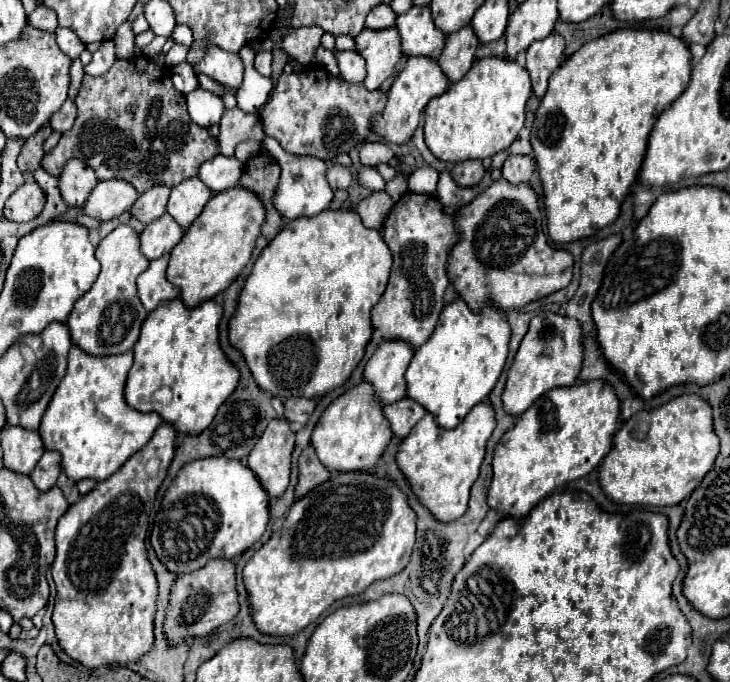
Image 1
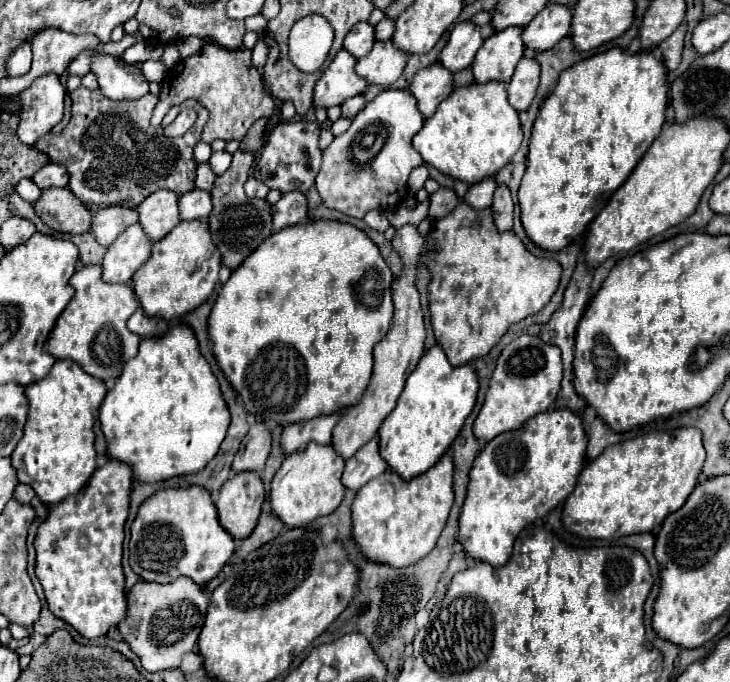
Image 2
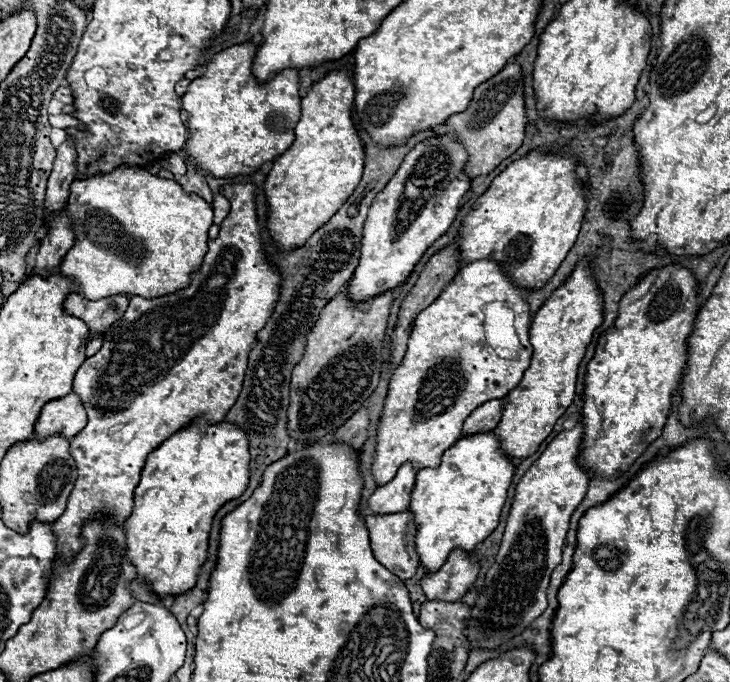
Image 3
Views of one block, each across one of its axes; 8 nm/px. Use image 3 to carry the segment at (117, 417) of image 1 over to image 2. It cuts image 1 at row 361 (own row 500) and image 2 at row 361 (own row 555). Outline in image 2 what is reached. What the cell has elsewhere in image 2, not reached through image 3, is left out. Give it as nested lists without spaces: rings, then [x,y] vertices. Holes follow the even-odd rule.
[[[56,360],[48,378],[26,388],[30,402],[24,436],[12,452],[18,480],[30,484],[46,504],[76,494],[96,470],[94,414],[106,396],[106,384],[92,378],[74,360]]]

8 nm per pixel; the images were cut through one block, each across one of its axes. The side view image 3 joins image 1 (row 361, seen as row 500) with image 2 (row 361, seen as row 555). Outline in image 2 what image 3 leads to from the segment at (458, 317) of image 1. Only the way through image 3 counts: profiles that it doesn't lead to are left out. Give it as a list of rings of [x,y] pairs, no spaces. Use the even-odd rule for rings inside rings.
[[[440,344],[428,348],[408,376],[398,406],[386,416],[378,430],[380,454],[388,462],[388,468],[402,478],[414,478],[432,468],[462,430],[464,420],[476,404],[476,394],[478,374],[470,364],[452,366]]]

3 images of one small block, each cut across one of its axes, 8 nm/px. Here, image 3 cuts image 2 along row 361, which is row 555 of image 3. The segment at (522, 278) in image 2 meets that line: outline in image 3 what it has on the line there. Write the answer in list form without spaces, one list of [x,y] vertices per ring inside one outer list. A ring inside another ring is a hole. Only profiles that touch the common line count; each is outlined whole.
[[[460,548],[452,550],[448,560],[438,572],[426,574],[420,584],[428,600],[454,602],[460,600],[476,582],[480,574],[480,564],[472,562],[472,554]]]

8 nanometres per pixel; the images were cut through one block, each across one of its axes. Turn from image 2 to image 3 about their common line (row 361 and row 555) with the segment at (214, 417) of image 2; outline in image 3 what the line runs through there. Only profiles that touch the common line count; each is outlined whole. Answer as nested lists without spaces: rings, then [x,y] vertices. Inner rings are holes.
[[[196,418],[180,432],[174,432],[166,438],[148,458],[142,470],[140,482],[134,492],[134,510],[130,518],[124,522],[126,528],[126,544],[128,556],[138,566],[138,576],[144,580],[152,580],[150,590],[158,596],[170,594],[178,596],[188,592],[196,584],[196,576],[200,566],[206,560],[208,550],[208,532],[212,526],[212,518],[220,506],[228,500],[238,498],[248,486],[248,434],[232,422],[208,424],[204,418]]]

